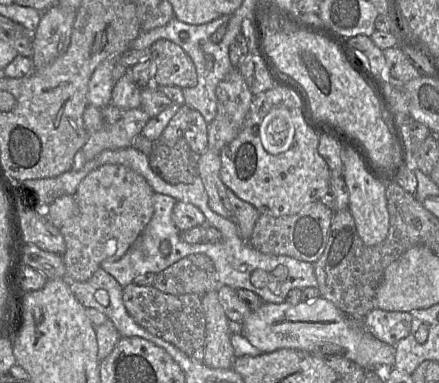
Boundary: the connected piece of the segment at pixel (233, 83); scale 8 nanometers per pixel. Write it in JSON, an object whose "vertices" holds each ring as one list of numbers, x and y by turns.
{"vertices":[[238,68,221,80,215,90,217,112,208,124,208,149,220,152,239,134,250,109,253,93]]}

